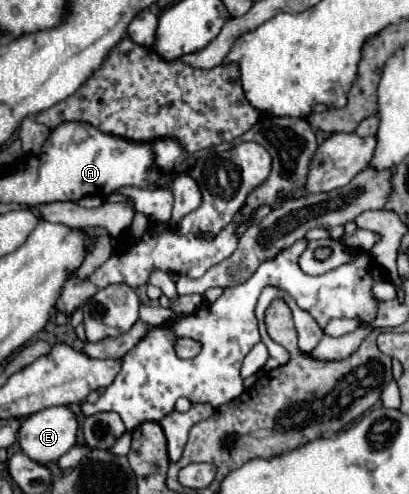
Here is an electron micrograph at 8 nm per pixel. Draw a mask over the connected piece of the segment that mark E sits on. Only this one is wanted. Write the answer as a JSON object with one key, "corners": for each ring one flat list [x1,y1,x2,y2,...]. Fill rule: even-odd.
{"corners":[[58,405,26,417,18,431,18,441,30,459,50,463,60,459,76,443,76,435,78,421,72,409]]}

